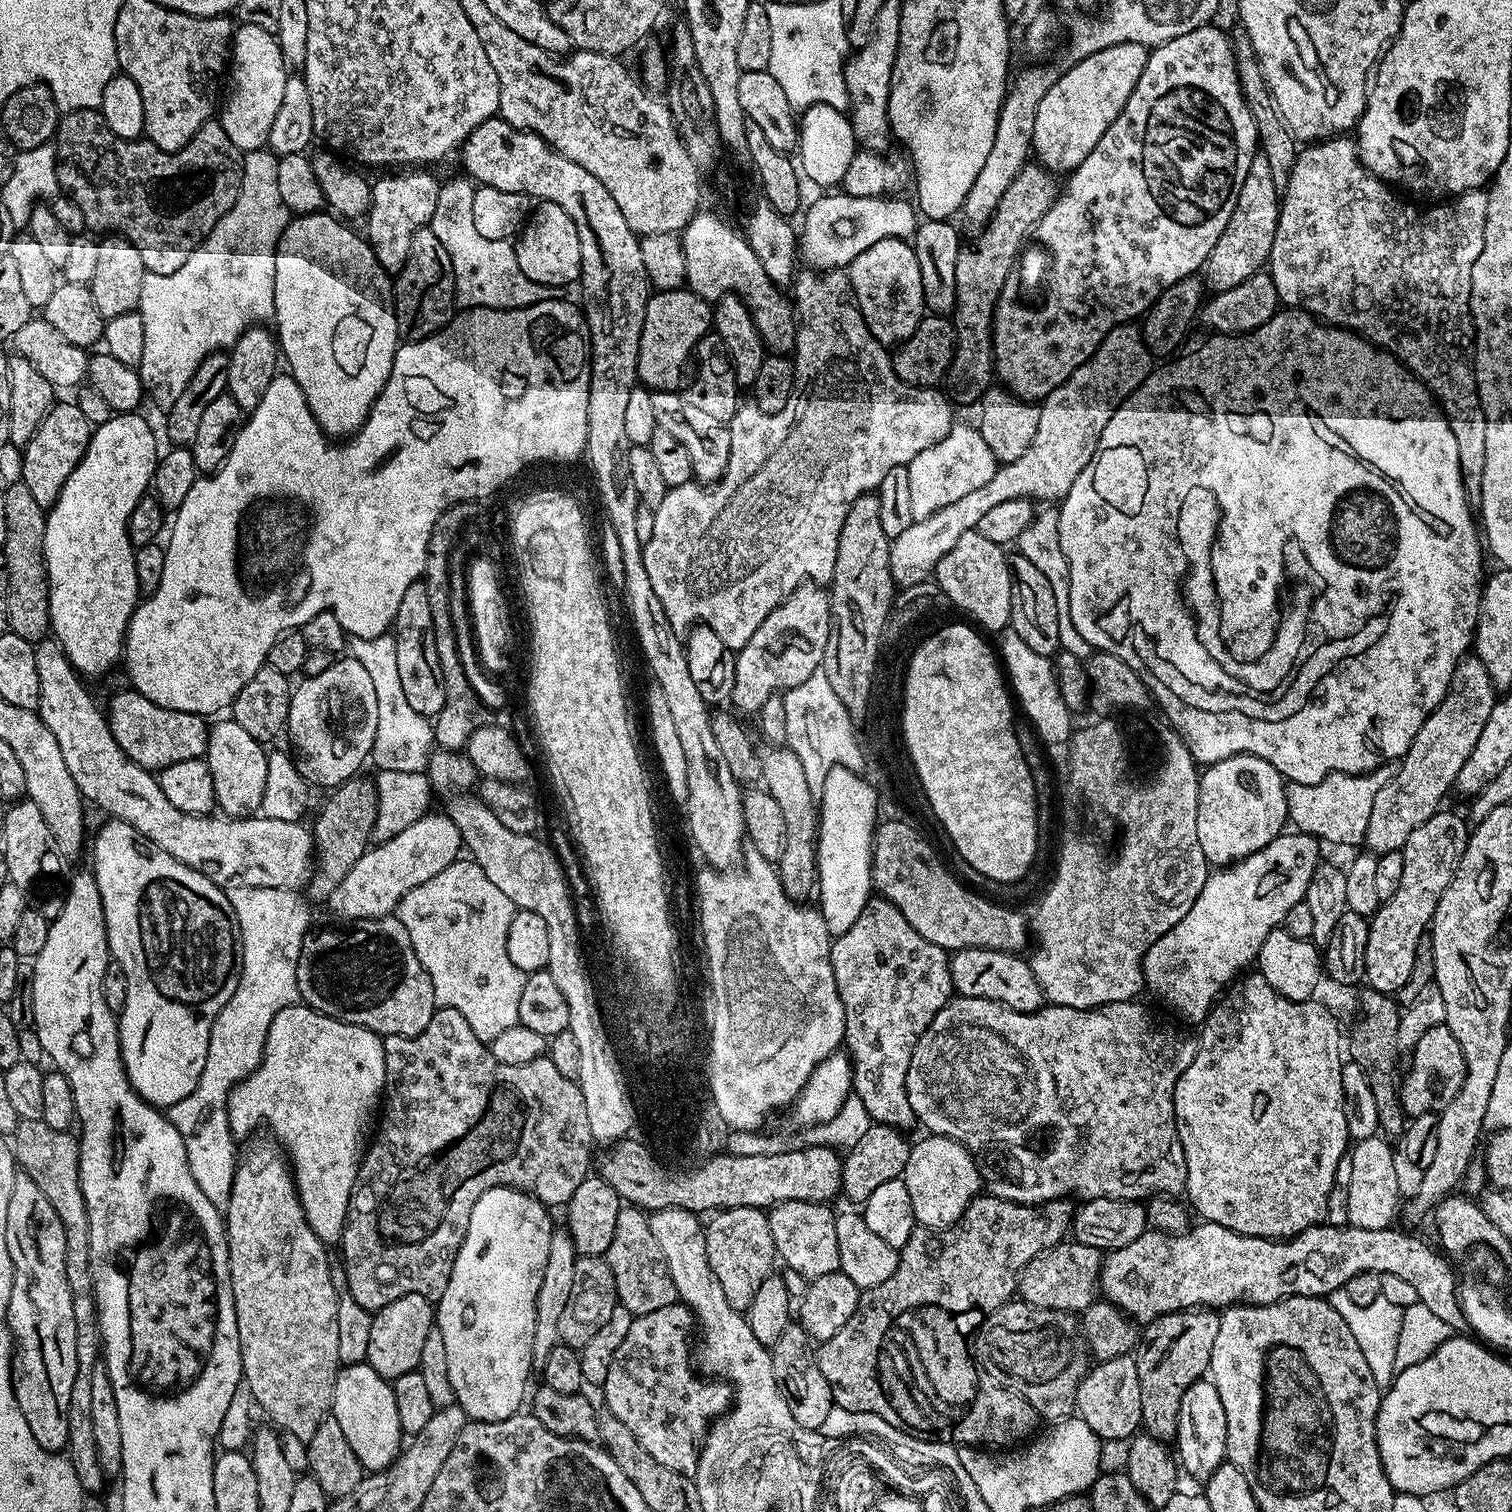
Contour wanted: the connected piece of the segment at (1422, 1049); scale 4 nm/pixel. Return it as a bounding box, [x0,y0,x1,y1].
[1399,1023,1468,1117]

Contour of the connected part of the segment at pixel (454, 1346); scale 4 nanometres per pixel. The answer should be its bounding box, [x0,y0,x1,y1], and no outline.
[434,1186,554,1422]

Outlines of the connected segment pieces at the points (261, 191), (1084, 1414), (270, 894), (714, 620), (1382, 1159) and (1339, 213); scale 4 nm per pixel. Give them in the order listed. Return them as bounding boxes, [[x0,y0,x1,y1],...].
[[138,147,290,410],[1075,1355,1142,1441],[166,886,310,1210],[644,270,954,650],[1348,1134,1402,1230],[1266,138,1488,493]]

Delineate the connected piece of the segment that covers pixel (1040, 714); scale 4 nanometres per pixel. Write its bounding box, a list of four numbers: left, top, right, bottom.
[998,631,1074,745]

